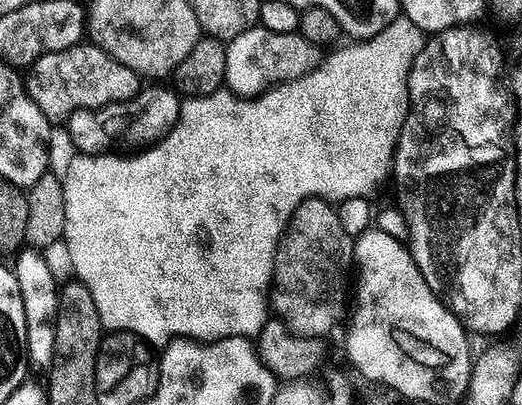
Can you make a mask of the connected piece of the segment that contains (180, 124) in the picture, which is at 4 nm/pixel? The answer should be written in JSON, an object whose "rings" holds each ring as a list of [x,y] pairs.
{"rings":[[[391,18],[380,34],[372,38],[352,41],[352,46],[340,45],[332,49],[331,54],[322,59],[319,65],[305,76],[295,78],[292,82],[282,82],[280,86],[272,86],[266,93],[258,98],[240,98],[224,88],[206,94],[203,98],[190,96],[182,99],[179,107],[179,119],[174,128],[154,146],[142,152],[124,156],[119,152],[106,154],[81,154],[76,153],[75,159],[67,166],[67,175],[62,175],[63,195],[65,196],[65,228],[62,241],[67,242],[67,254],[71,257],[71,266],[75,269],[74,277],[89,288],[93,296],[93,304],[97,304],[97,312],[101,316],[104,331],[127,330],[137,335],[144,343],[162,348],[168,342],[179,338],[181,326],[181,312],[179,302],[175,298],[175,288],[179,286],[183,294],[183,278],[187,274],[203,272],[203,266],[249,266],[249,264],[265,264],[265,272],[273,273],[275,270],[275,249],[279,247],[279,240],[287,223],[291,220],[291,213],[298,208],[295,202],[302,204],[299,198],[305,201],[303,194],[310,198],[322,198],[323,190],[331,194],[328,202],[340,204],[347,198],[367,198],[382,184],[390,179],[393,174],[395,149],[401,128],[407,119],[407,77],[411,71],[413,60],[421,52],[425,41],[425,33],[418,26],[418,21],[407,18]]]}

